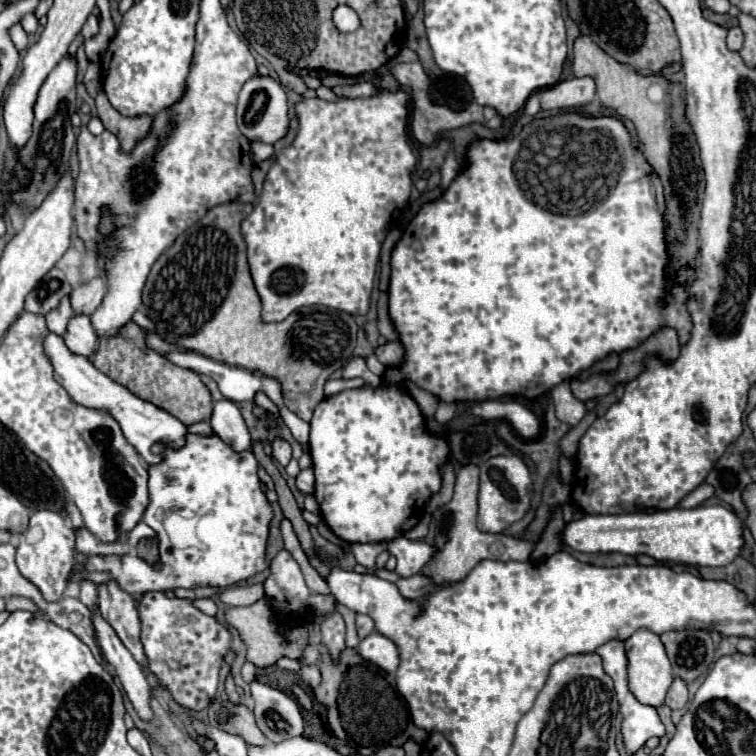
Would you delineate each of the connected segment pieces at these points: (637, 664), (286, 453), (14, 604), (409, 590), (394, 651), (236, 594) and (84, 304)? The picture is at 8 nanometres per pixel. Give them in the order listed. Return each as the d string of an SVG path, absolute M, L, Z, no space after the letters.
M639 629L625 641L625 653L627 653L627 677L629 677L629 689L635 695L635 699L641 705L651 705L651 707L661 707L665 705L665 695L667 689L673 683L673 671L669 657L663 649L663 643L659 641L659 635L651 633L649 629Z
M275 437L273 439L273 457L275 457L275 461L279 463L279 465L287 465L289 463L289 459L291 459L291 445L285 441L285 439L281 439L281 437Z
M11 597L11 599L7 599L7 607L5 607L9 613L11 611L17 611L17 609L25 609L25 611L33 611L35 615L39 615L39 617L43 617L39 611L37 611L37 607L33 605L33 601L29 601L29 599L23 599L23 597Z
M381 569L381 571L377 571L377 575L381 575L381 577L385 577L385 579L391 579L397 587L399 587L399 591L401 591L401 595L403 597L407 597L407 599L417 599L417 597L423 597L423 595L427 595L429 591L433 591L437 585L433 583L433 579L431 577L427 577L427 575L415 575L415 579L401 579L401 577L397 577L395 575L395 571L385 571L385 569Z
M377 631L371 633L369 637L365 637L359 643L357 649L359 649L361 657L367 657L367 661L379 665L387 673L393 673L399 667L399 649L397 649L397 645L389 637L381 635Z
M237 585L237 587L223 589L219 593L219 599L231 607L233 605L253 605L265 599L265 589L263 585Z
M95 277L73 289L71 293L71 307L75 315L91 315L103 301L107 291L107 283L103 277Z

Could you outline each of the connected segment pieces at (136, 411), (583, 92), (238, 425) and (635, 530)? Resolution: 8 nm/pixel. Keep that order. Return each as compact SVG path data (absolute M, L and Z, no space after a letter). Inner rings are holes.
M49 333L47 339L45 339L45 351L49 355L49 359L53 361L53 367L55 367L55 379L65 387L65 391L69 393L69 397L83 405L83 407L89 407L89 409L97 409L97 411L105 411L109 413L121 427L125 439L135 447L135 451L139 453L139 457L151 465L151 463L159 463L161 461L161 455L153 455L151 453L151 447L153 443L157 441L167 441L171 443L173 447L179 447L183 445L183 437L187 433L185 425L175 419L171 413L167 413L165 409L159 409L157 405L149 403L149 401L143 401L139 399L137 395L133 395L127 387L111 381L111 377L99 373L93 363L87 359L87 357L79 357L79 355L73 355L61 337L55 337L55 333Z
M573 77L557 83L555 87L537 91L543 109L575 109L593 101L595 81L591 77Z
M229 399L215 401L213 413L209 417L209 425L235 451L251 449L251 435L233 401L229 401Z
M699 505L695 509L669 509L657 513L623 515L583 515L565 525L561 543L583 553L625 553L649 555L657 561L675 561L689 565L729 565L743 549L741 517L719 505Z

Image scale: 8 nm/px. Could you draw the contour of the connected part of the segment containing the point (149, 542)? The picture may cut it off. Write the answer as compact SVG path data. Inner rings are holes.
M151 537L151 539L141 539L137 543L137 555L149 563L149 565L155 565L159 561L159 549L157 549L157 541Z

